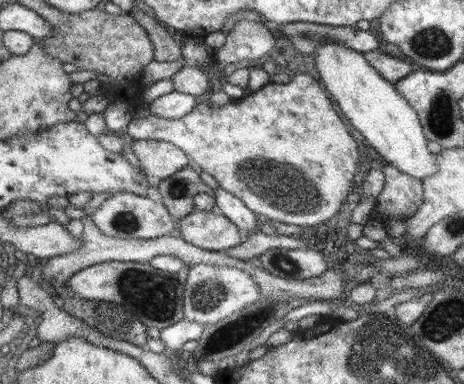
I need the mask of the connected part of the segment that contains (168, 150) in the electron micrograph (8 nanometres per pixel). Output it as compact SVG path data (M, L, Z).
M135 140L134 154L137 156L138 162L141 163L140 170L142 170L142 174L153 182L169 178L172 174L185 167L189 161L179 148L172 146L169 142L155 140Z

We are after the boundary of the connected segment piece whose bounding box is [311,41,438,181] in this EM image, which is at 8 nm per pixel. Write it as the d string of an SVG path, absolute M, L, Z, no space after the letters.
M327 41L317 47L311 57L319 80L335 99L340 113L387 165L420 181L437 172L438 163L427 150L428 141L422 134L416 111L398 94L394 84L383 80L379 72L367 63L363 53L351 51L341 43Z

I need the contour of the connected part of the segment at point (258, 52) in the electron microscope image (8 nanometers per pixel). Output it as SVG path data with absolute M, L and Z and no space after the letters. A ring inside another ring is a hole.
M242 19L235 22L232 30L225 34L224 44L215 51L213 58L220 65L257 60L267 54L267 50L273 50L275 44L265 26Z

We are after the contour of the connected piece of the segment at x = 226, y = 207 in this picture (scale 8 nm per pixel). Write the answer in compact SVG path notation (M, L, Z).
M215 187L213 193L215 211L230 219L238 227L239 232L249 234L258 230L259 222L255 221L254 213L244 205L244 202L221 187Z

